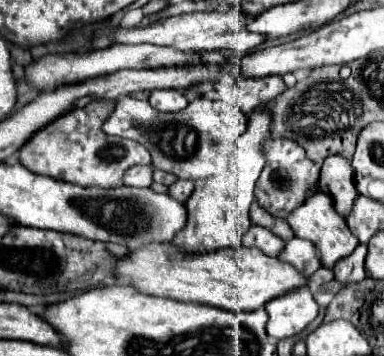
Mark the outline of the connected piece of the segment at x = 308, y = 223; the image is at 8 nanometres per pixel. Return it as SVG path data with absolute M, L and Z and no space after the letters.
M316 192L314 196L310 196L308 202L304 202L304 206L300 206L294 214L290 214L290 218L286 222L294 230L294 236L310 240L316 246L322 268L334 268L334 264L338 260L350 256L354 252L354 248L358 246L358 238L354 238L354 234L350 234L346 220L336 214L336 210L332 206L332 198L324 192Z

